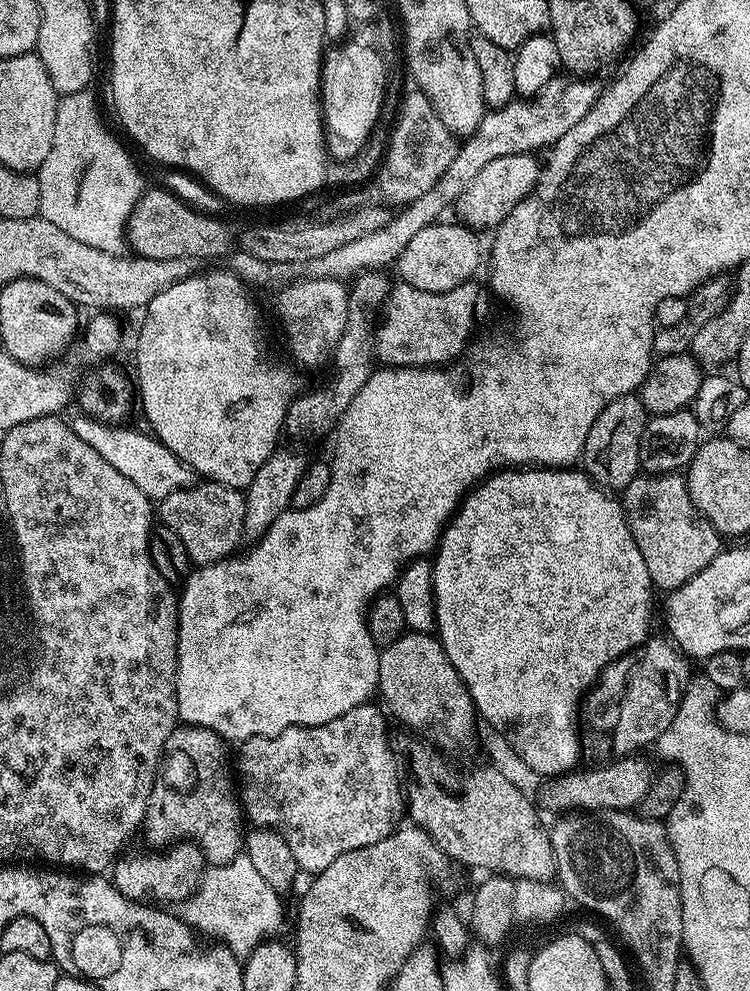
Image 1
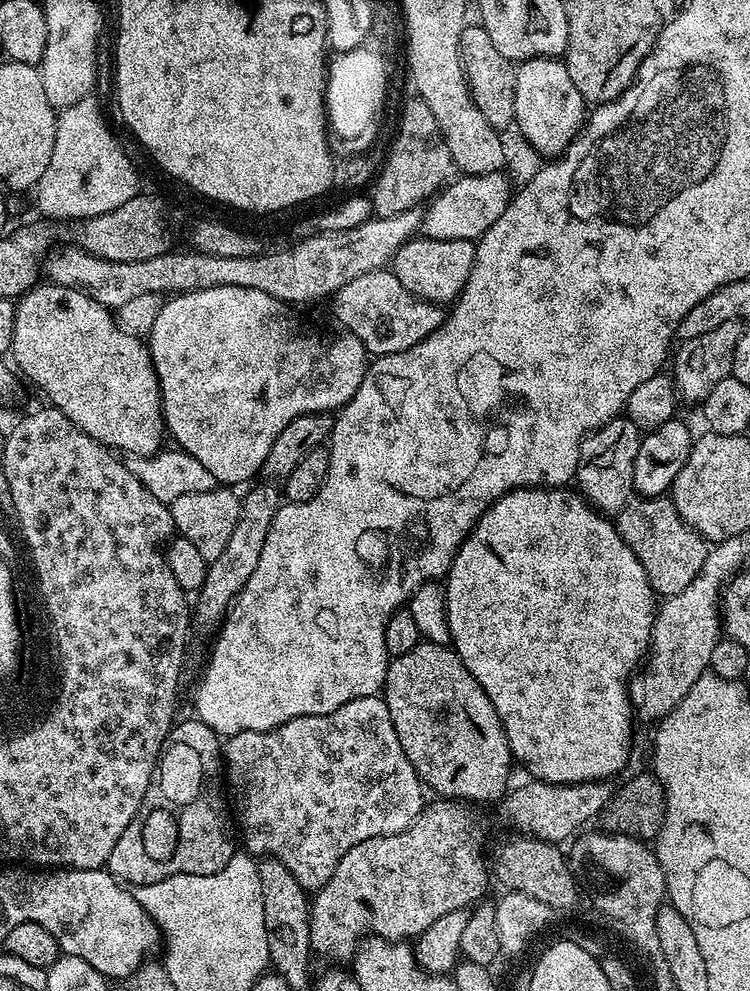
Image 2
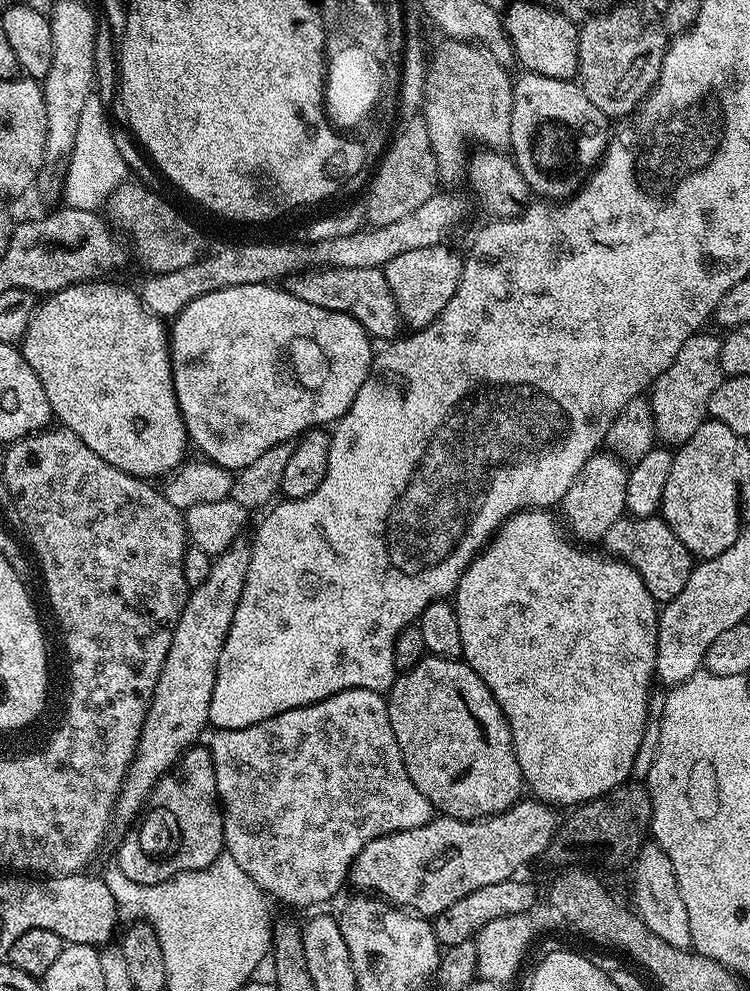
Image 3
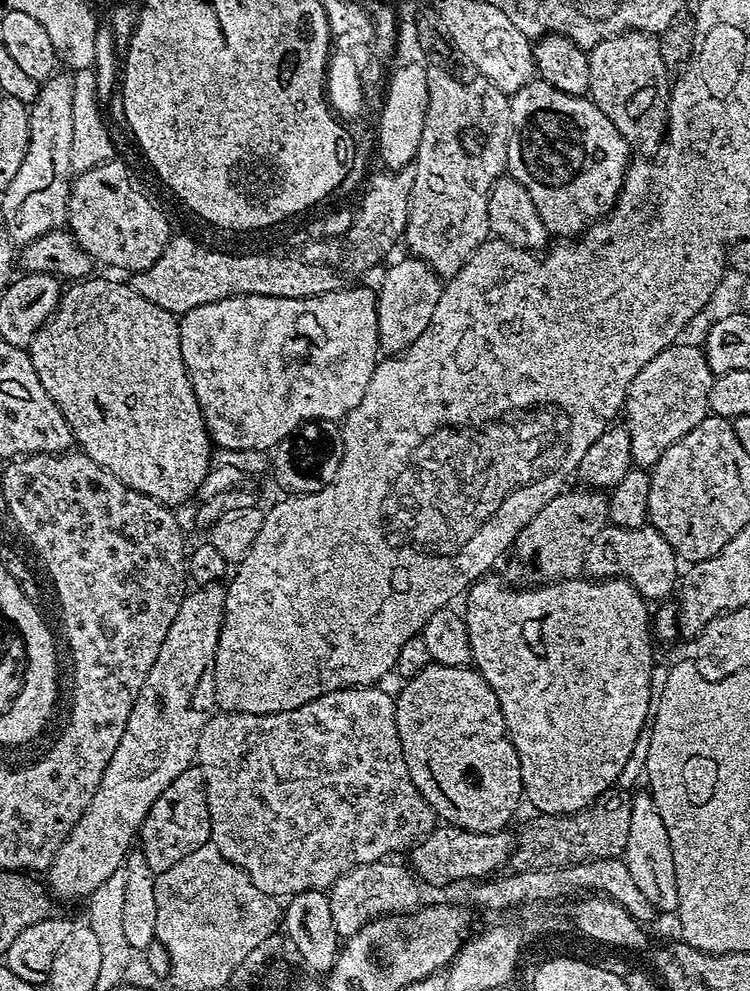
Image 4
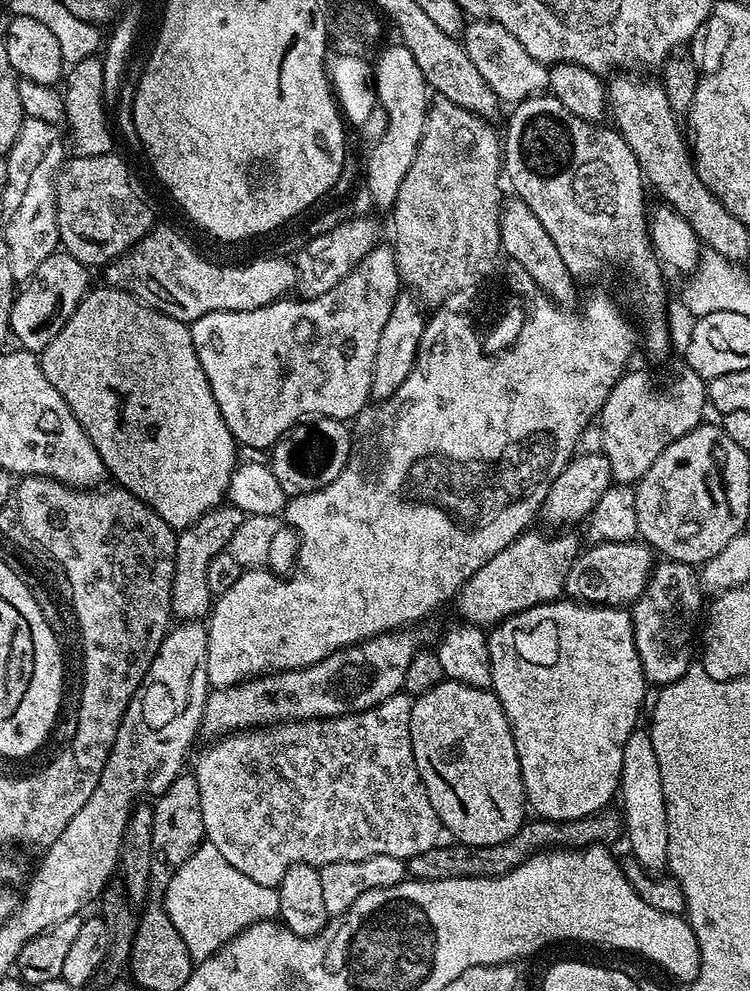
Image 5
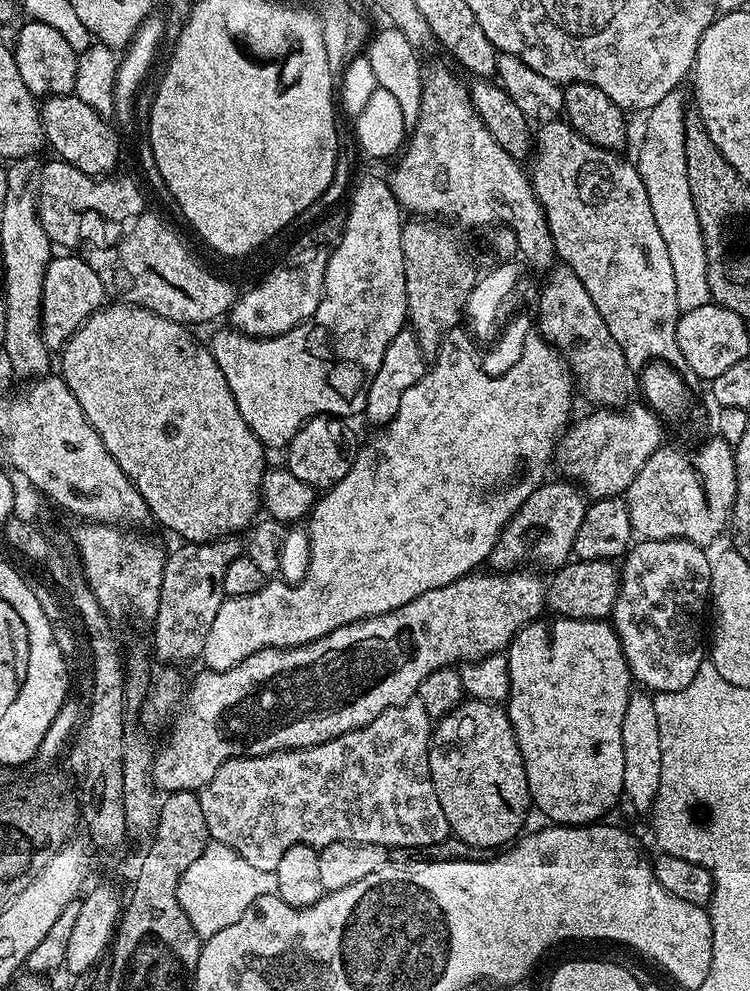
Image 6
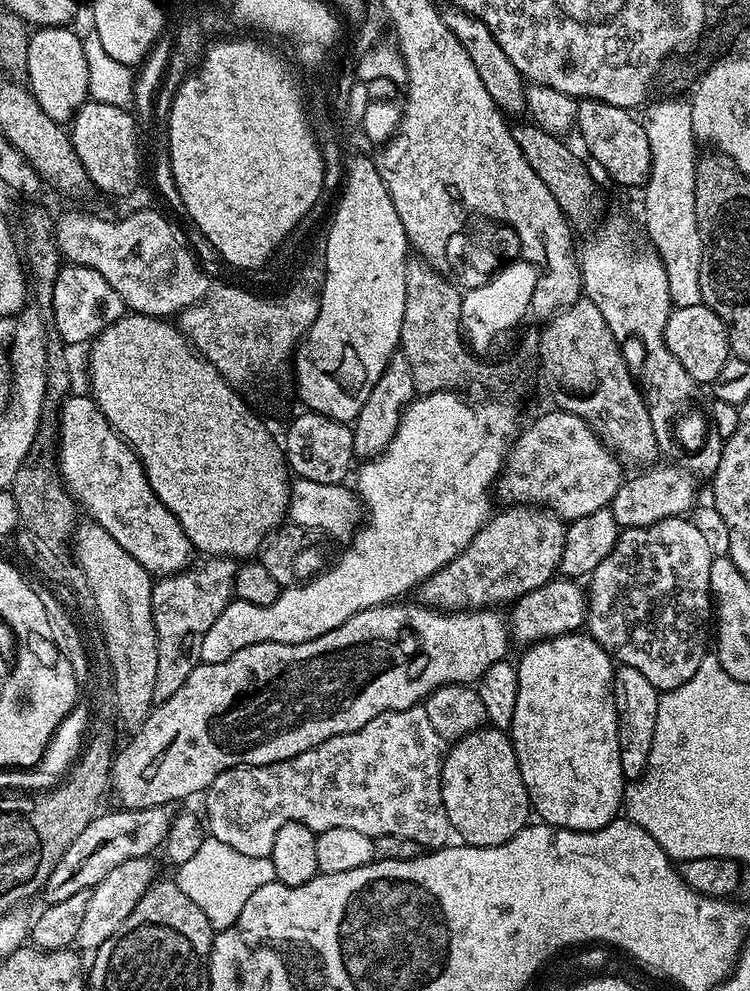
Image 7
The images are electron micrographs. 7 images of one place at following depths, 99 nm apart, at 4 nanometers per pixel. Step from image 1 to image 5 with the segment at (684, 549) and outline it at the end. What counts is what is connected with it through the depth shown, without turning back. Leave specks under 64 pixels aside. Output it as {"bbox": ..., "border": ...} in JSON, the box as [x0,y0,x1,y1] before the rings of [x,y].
{"bbox":[565,539,653,608],"border":[[[639,539],[589,543],[570,566],[570,574],[566,574],[565,593],[581,604],[598,604],[602,608],[631,606],[646,590],[652,576],[652,556],[653,549]]]}

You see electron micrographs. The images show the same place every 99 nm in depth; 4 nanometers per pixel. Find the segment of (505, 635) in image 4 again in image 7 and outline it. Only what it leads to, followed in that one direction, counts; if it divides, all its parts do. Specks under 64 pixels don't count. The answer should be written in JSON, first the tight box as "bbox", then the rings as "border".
{"bbox":[510,631,626,832],"border":[[[583,631],[567,632],[564,636],[552,636],[548,640],[540,640],[536,644],[529,644],[518,659],[518,706],[514,706],[514,718],[510,735],[512,745],[518,758],[518,770],[522,770],[522,782],[528,791],[528,802],[533,813],[536,812],[541,821],[552,825],[553,828],[568,828],[572,832],[593,832],[610,821],[617,819],[624,803],[626,781],[622,762],[620,761],[620,714],[616,711],[616,668],[613,657],[609,656],[591,634]]]}

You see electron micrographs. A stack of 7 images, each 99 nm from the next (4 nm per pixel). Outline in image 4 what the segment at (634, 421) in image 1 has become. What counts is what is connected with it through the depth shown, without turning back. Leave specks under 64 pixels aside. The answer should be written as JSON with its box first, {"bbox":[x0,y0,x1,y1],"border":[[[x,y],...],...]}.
{"bbox":[514,486,609,582],"border":[[[587,486],[565,490],[557,494],[518,534],[514,553],[524,564],[532,567],[532,572],[540,582],[574,580],[584,572],[586,553],[594,538],[603,528],[609,527],[608,497],[603,491],[593,490]]]}

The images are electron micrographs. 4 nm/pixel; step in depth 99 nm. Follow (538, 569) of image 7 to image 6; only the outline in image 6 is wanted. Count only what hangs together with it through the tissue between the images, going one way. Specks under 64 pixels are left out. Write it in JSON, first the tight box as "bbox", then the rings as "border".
{"bbox":[487,478,589,573],"border":[[[564,478],[559,479],[553,484],[545,482],[536,488],[534,494],[530,494],[530,498],[522,502],[520,509],[500,532],[498,542],[487,558],[487,563],[493,564],[497,573],[520,570],[525,566],[556,570],[569,563],[574,538],[578,538],[578,526],[582,526],[582,518],[586,514],[589,501],[575,483]]]}

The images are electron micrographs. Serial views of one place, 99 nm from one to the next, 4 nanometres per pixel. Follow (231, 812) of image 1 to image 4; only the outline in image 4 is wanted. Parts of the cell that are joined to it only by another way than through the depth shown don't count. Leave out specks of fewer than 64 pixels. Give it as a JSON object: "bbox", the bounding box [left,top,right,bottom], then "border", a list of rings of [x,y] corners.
{"bbox":[138,766,210,874],"border":[[[199,766],[182,770],[162,794],[150,806],[138,833],[138,848],[144,852],[150,868],[155,874],[170,870],[174,862],[182,862],[186,854],[194,854],[202,846],[210,843],[210,806],[206,798],[206,778]]]}

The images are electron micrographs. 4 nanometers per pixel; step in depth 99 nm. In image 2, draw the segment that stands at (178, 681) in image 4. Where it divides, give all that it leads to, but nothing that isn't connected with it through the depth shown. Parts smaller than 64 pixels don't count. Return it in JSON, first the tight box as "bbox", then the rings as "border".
{"bbox":[194,482,282,625],"border":[[[260,482],[257,488],[249,487],[248,493],[243,493],[238,522],[234,522],[234,530],[230,533],[230,539],[226,541],[225,548],[218,558],[214,558],[208,565],[206,582],[202,582],[198,595],[194,600],[194,620],[200,624],[219,625],[224,617],[228,615],[229,608],[236,600],[237,594],[250,582],[250,574],[254,574],[254,569],[258,566],[258,558],[262,558],[262,546],[266,542],[266,534],[270,534],[270,522],[274,522],[274,514],[278,514],[282,503],[282,492],[275,483]]]}

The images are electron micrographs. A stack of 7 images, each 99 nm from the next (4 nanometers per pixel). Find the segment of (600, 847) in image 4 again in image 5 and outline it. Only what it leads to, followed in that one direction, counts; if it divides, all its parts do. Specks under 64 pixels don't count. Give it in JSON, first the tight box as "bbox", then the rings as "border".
{"bbox":[406,810,622,880],"border":[[[605,810],[596,812],[581,820],[541,820],[529,819],[506,842],[498,842],[494,846],[470,848],[459,842],[441,842],[435,848],[422,850],[422,854],[414,854],[406,861],[406,872],[414,880],[441,880],[442,878],[490,878],[501,876],[514,870],[526,858],[535,852],[549,848],[589,848],[591,844],[605,846],[615,845],[615,840],[622,836],[622,816],[619,811]]]}

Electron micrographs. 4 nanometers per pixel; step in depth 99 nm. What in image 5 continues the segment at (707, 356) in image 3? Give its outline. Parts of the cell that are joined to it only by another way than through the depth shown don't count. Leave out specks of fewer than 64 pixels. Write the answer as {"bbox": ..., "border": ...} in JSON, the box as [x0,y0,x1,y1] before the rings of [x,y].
{"bbox":[598,366,708,485],"border":[[[681,366],[661,386],[648,372],[629,370],[610,390],[598,417],[602,451],[610,458],[610,470],[617,484],[635,485],[654,466],[654,458],[691,428],[700,427],[708,404],[708,385],[692,368]]]}

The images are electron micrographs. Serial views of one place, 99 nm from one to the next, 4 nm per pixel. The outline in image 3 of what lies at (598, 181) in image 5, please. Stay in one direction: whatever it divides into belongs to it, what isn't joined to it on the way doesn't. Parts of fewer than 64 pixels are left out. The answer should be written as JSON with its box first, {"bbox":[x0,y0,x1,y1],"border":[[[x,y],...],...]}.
{"bbox":[510,74,610,202],"border":[[[535,74],[521,77],[512,85],[510,155],[537,197],[559,202],[579,189],[603,156],[610,120],[586,98],[579,83]]]}

